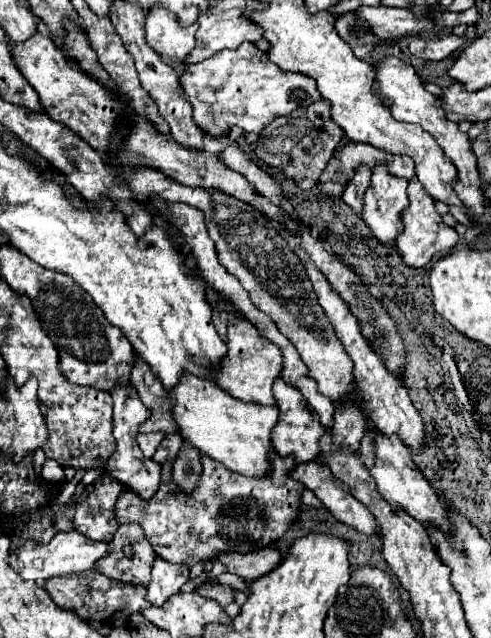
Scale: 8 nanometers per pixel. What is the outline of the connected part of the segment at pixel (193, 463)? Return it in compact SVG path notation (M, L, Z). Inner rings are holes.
M184 438L184 444L178 452L178 458L174 460L174 466L172 466L174 484L184 494L192 494L192 490L198 486L198 478L202 476L200 458L202 458L202 452Z

